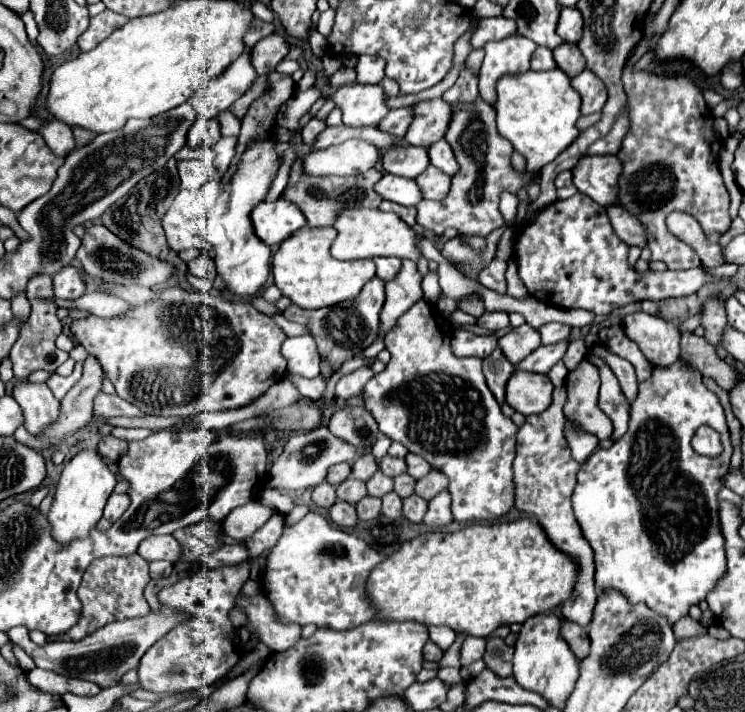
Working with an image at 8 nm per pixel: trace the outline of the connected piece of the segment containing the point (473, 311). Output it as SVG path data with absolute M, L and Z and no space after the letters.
M473 293L470 296L465 296L460 301L460 309L476 319L484 313L485 306L484 303L481 302L480 298L477 297L477 293Z

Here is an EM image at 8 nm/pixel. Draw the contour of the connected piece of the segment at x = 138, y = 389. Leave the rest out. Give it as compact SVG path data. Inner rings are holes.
M170 287L170 289L158 291L158 301L150 303L148 307L134 307L130 313L126 313L124 317L118 317L118 319L100 319L96 315L90 315L82 321L74 321L70 325L70 329L72 329L76 343L80 343L90 355L96 355L96 359L104 367L108 379L116 387L116 393L122 399L128 399L128 403L136 403L136 407L140 407L140 411L144 415L190 419L200 413L206 413L206 411L214 413L214 411L224 411L224 409L240 409L240 407L250 405L258 397L262 397L276 381L280 381L286 375L286 359L284 359L284 355L280 355L280 347L286 339L286 333L276 325L276 321L272 317L258 311L250 301L226 301L220 297L212 297L212 295L204 295L204 293L188 293L188 291L182 291L180 287Z

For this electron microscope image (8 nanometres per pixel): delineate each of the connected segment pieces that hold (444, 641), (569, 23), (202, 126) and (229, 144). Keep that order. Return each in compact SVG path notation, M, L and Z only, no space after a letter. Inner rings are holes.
M428 627L428 631L430 631L430 639L438 645L438 647L442 647L444 651L454 643L454 639L456 639L456 633L450 629L450 627Z
M562 7L560 9L560 23L558 35L568 43L578 43L582 37L582 15L576 7Z
M198 119L192 129L188 131L188 139L186 145L190 149L198 149L198 147L212 147L216 141L220 139L220 127L216 123L216 119Z
M222 137L212 149L216 151L216 161L214 161L214 165L216 165L216 169L218 169L218 173L220 173L220 177L222 177L222 173L226 171L226 167L228 167L228 163L230 163L230 159L234 157L234 145L236 145L236 137Z

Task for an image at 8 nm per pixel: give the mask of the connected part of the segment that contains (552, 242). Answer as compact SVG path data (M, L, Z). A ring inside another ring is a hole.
M580 193L548 205L534 223L516 235L514 247L520 279L532 297L562 309L586 309L598 317L610 315L614 307L618 309L632 301L686 297L706 283L726 279L708 273L704 265L686 271L646 271L640 277L628 267L628 245L616 237L606 209Z

